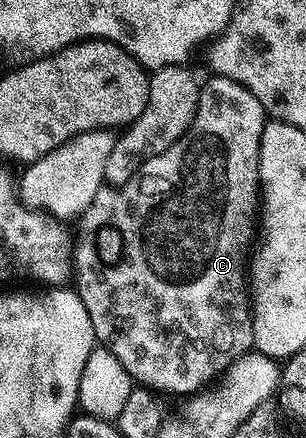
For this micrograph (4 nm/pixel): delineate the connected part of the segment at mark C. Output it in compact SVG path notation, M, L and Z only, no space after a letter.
M212 75L210 79L208 84L202 85L199 105L187 131L182 136L174 137L168 148L166 145L154 156L150 156L139 167L139 172L129 178L129 182L122 186L99 188L93 202L89 202L82 216L78 217L79 229L73 232L73 288L78 292L81 302L85 302L85 310L89 310L89 322L93 322L96 341L111 350L136 385L148 386L153 390L161 388L165 392L176 392L179 396L188 395L187 397L202 393L208 386L214 385L235 360L252 351L255 343L249 299L249 249L257 232L257 213L261 208L259 151L265 113L261 102L257 102L251 91L237 81L216 75Z

